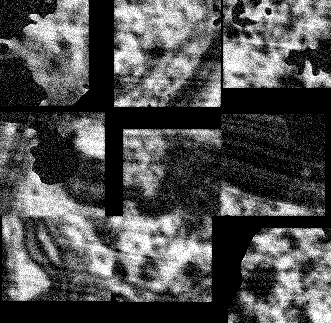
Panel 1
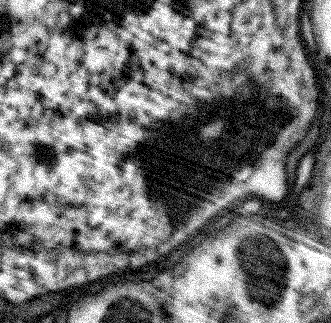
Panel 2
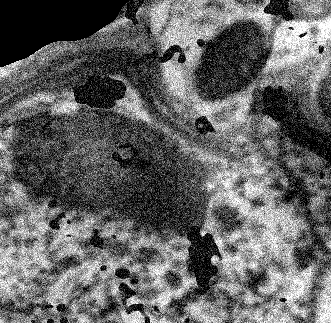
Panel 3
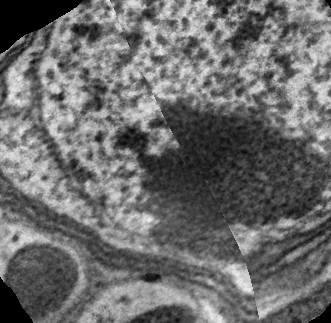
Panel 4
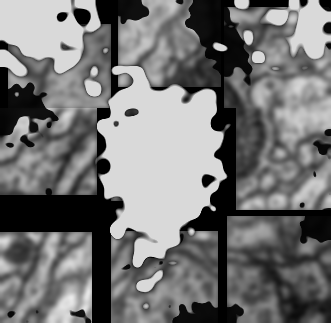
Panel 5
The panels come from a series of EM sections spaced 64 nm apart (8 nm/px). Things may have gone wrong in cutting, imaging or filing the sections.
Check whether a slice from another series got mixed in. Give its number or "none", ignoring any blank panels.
5

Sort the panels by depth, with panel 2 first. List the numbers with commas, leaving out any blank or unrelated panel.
2, 1, 4, 3

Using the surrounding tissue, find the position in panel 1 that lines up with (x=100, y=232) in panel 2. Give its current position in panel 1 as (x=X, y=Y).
(x=157, y=30)

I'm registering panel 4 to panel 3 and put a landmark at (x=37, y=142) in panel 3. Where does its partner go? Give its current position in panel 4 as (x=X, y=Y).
(x=302, y=187)

